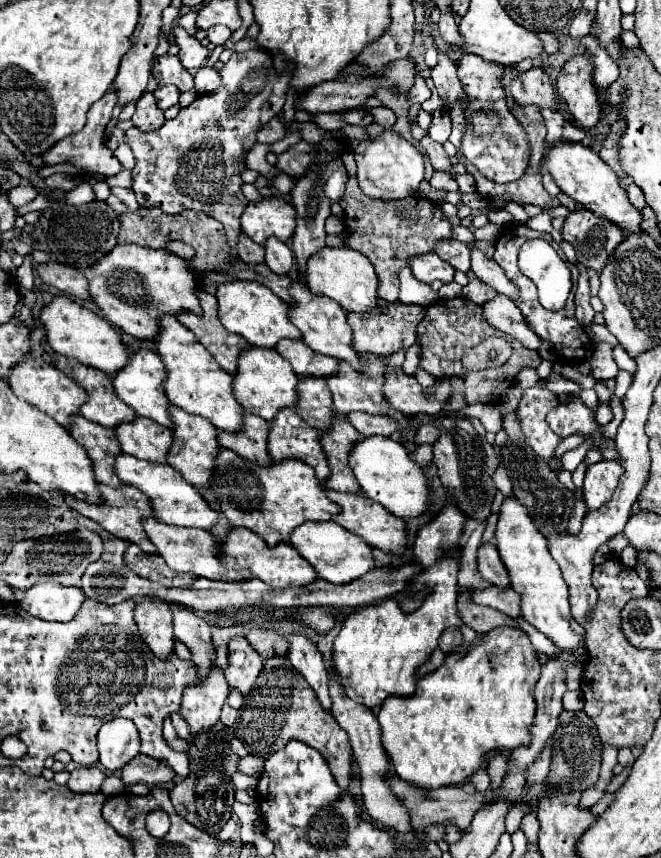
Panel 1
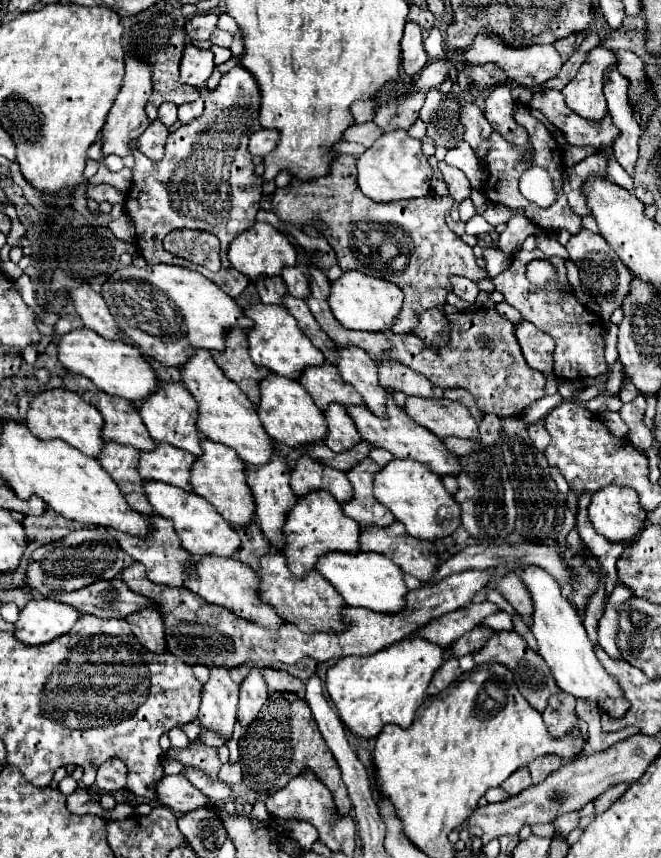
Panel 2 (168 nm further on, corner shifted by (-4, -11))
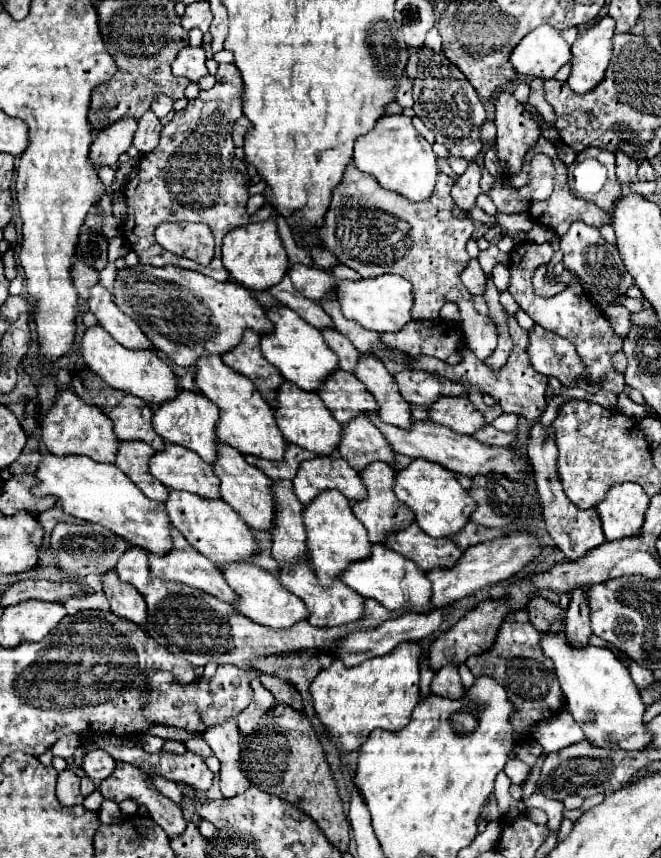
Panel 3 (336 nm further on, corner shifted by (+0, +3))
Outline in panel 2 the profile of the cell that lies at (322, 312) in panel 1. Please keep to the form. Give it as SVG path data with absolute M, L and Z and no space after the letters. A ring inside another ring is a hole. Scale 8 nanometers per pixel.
M336 347L338 353L338 371L342 379L356 387L356 391L364 397L368 409L376 413L378 417L384 417L384 405L386 405L386 391L380 389L378 383L378 371L376 363L370 359L366 351L360 351L358 347Z

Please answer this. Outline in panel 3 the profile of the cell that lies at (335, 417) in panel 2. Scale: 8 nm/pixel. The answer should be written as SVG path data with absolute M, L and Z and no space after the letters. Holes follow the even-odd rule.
M358 415L354 421L344 425L338 451L358 473L360 469L364 469L364 465L370 465L372 461L384 461L388 465L396 461L396 453L366 415Z

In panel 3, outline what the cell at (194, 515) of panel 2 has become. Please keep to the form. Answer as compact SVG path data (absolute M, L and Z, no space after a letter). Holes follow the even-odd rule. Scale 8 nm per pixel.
M170 491L170 497L166 501L168 515L172 519L172 525L188 539L188 543L198 549L204 557L218 563L218 567L230 565L230 563L242 563L252 555L258 555L258 543L252 535L252 529L246 525L244 519L238 517L238 513L224 501L216 499L202 499L192 493L184 491Z

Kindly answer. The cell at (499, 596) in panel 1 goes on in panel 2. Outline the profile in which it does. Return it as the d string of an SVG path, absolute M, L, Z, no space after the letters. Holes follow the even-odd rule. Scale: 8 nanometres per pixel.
M490 601L468 603L468 605L460 607L460 611L452 611L448 615L442 615L440 619L434 619L432 623L424 625L418 631L418 635L432 641L432 643L438 643L440 647L446 647L452 641L460 639L464 633L472 631L476 625L480 625L480 621L484 617L494 615L498 611L500 609Z

